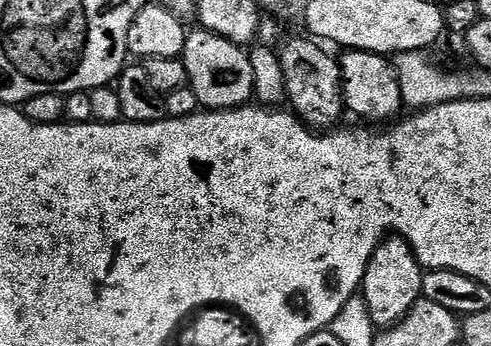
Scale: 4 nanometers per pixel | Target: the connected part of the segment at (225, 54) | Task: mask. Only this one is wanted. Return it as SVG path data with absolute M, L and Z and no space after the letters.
M188 31L181 59L200 109L220 112L223 108L242 108L254 97L253 65L248 53L246 47L221 38L216 32Z

